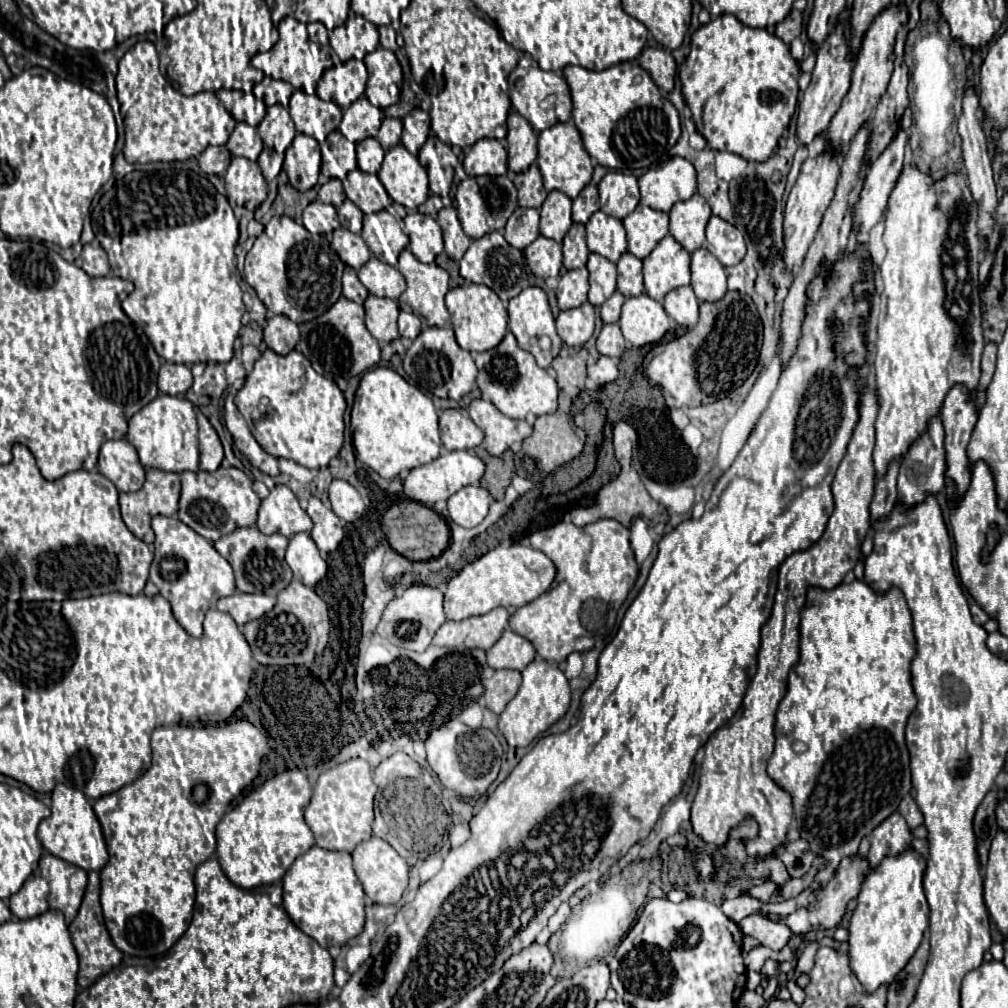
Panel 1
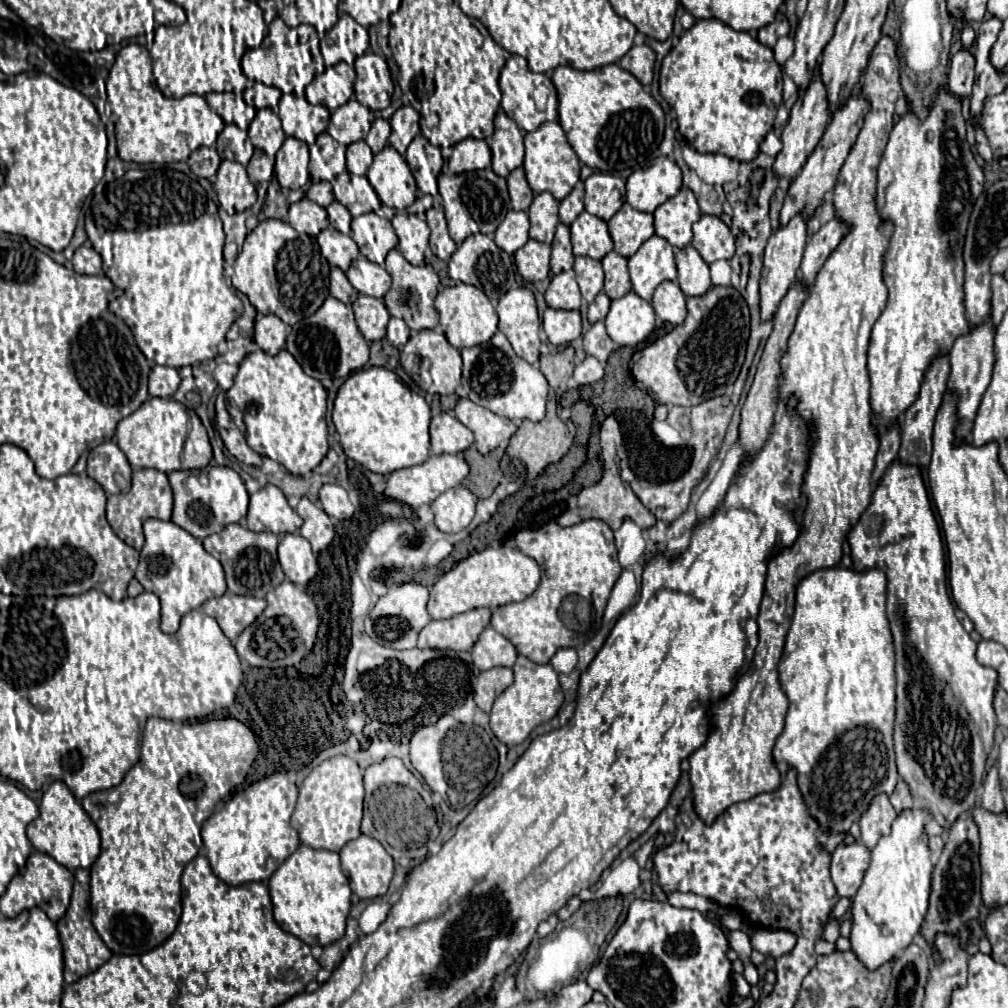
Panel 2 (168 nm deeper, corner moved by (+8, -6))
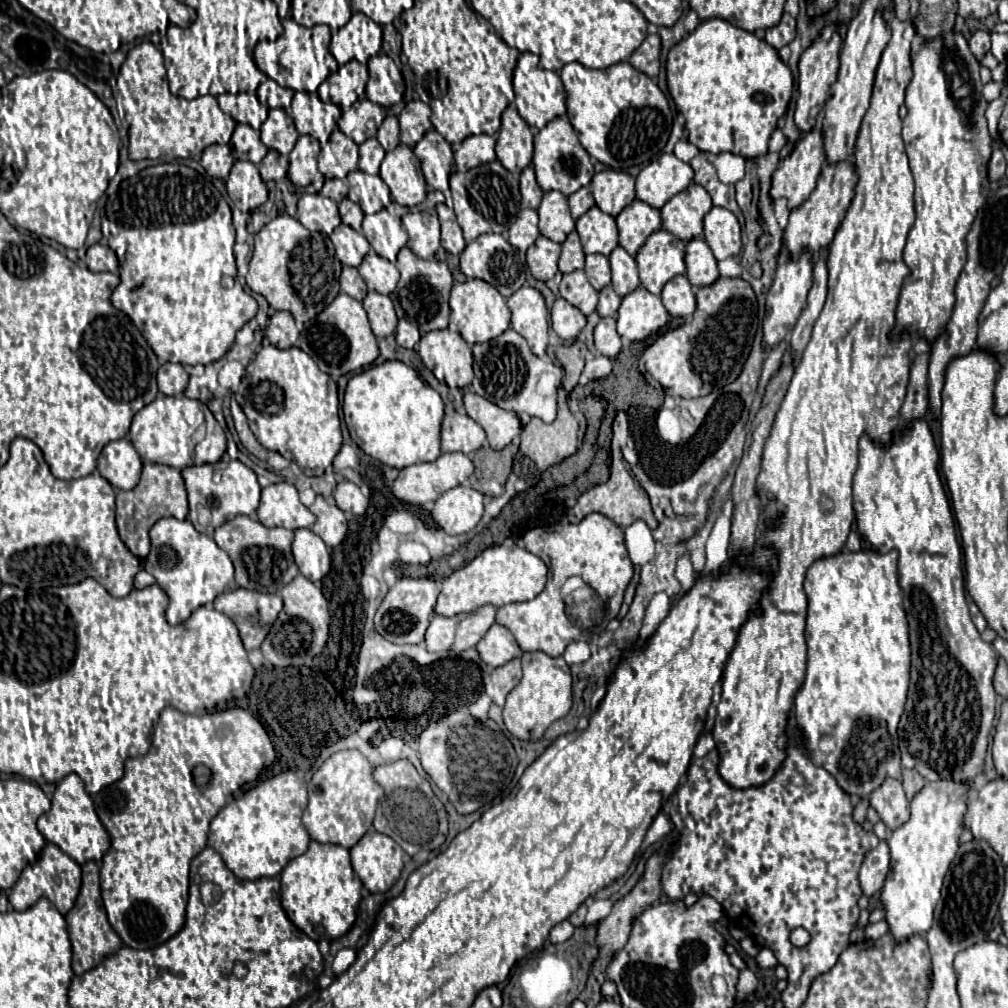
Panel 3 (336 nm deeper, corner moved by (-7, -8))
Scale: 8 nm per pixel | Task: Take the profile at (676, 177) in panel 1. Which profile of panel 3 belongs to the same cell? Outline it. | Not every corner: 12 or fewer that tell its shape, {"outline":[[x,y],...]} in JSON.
{"outline":[[674,154],[650,162],[636,178],[636,198],[662,208],[694,178]]}

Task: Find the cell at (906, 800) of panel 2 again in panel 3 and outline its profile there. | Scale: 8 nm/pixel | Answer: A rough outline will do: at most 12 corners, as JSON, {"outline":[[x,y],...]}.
{"outline":[[904,770],[904,792],[912,800],[924,788],[916,770]]}

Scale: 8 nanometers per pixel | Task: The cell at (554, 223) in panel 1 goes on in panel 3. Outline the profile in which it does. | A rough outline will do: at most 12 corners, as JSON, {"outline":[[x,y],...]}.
{"outline":[[546,192],[540,234],[562,244],[574,230],[568,198]]}

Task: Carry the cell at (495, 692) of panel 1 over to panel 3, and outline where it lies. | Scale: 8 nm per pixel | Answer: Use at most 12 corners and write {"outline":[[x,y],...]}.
{"outline":[[520,660],[492,670],[486,694],[504,706],[522,678]]}

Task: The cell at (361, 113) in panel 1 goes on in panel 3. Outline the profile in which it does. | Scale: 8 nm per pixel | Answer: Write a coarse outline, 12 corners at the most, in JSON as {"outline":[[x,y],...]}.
{"outline":[[354,102],[338,126],[356,144],[376,136],[386,112]]}

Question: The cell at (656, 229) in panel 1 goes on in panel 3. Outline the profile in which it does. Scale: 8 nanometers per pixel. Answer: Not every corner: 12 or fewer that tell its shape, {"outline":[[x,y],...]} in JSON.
{"outline":[[634,200],[618,214],[620,246],[636,256],[662,228],[660,210]]}

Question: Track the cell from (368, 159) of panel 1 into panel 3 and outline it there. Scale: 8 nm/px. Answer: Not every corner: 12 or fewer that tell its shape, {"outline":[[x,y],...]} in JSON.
{"outline":[[376,138],[360,144],[360,170],[378,174],[384,148]]}

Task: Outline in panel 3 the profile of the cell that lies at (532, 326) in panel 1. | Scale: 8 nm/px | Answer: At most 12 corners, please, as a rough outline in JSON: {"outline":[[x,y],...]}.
{"outline":[[522,286],[508,298],[512,328],[536,356],[548,346],[544,296]]}

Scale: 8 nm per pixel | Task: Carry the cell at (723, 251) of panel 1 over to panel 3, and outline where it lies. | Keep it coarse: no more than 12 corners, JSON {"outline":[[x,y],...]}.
{"outline":[[714,206],[704,240],[718,260],[740,254],[738,218]]}

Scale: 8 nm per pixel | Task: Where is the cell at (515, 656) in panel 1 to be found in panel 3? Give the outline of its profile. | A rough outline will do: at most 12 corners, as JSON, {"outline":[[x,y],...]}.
{"outline":[[494,624],[478,642],[492,668],[522,656],[512,632]]}

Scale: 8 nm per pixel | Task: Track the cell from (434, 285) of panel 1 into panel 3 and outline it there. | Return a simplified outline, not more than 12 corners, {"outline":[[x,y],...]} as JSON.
{"outline":[[402,248],[390,298],[422,334],[448,328],[446,262]]}

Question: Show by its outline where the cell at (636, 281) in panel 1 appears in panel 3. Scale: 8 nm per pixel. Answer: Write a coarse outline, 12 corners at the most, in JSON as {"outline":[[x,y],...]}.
{"outline":[[618,246],[610,254],[612,288],[626,296],[640,286],[636,260]]}

